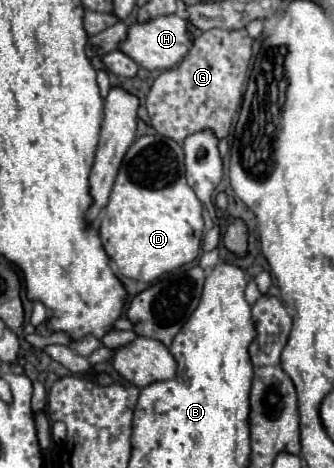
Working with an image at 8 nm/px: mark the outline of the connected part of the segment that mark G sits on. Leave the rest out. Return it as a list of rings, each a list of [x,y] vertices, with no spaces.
[[[212,28],[202,32],[188,56],[176,66],[162,72],[148,94],[146,108],[150,122],[160,136],[182,144],[190,132],[202,128],[214,130],[218,138],[226,138],[230,122],[242,102],[242,84],[252,56],[252,40],[246,30]]]

